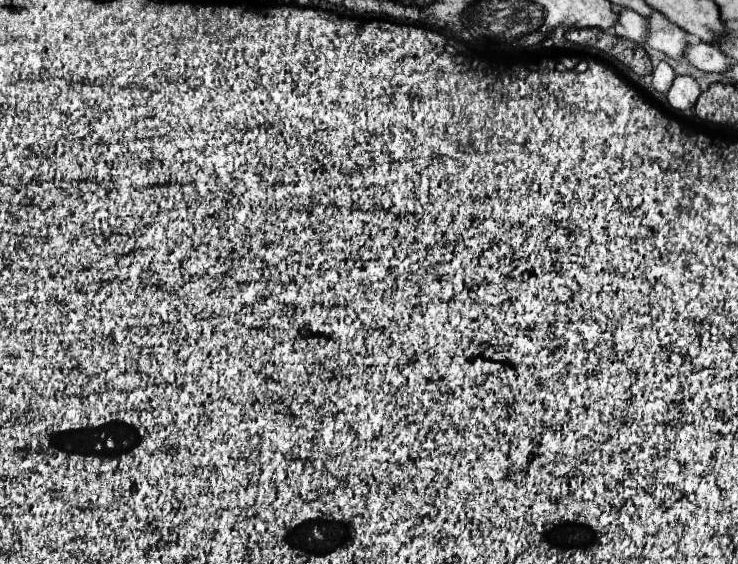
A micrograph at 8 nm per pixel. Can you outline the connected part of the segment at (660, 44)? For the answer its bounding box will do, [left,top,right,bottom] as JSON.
[647,12,689,58]

